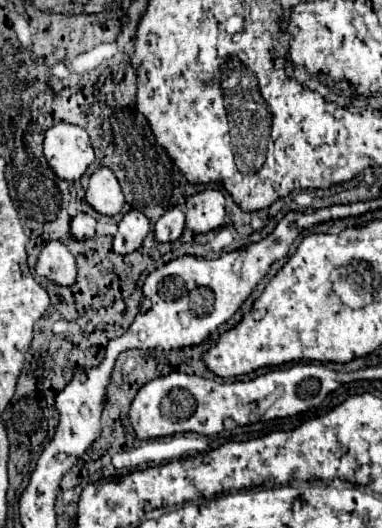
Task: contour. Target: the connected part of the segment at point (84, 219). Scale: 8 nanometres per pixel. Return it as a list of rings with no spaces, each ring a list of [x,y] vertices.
[[[78,213],[72,219],[72,237],[78,241],[86,241],[92,239],[94,235],[96,235],[96,219],[86,213]]]

